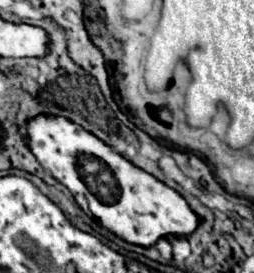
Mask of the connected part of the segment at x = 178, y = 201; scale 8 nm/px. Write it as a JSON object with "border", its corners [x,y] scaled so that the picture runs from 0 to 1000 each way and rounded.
{"border":[[[138,425],[106,440],[106,535],[154,586],[154,601],[256,674],[295,718],[335,784],[390,806],[484,879],[555,901],[602,901],[657,857],[744,864],[776,835],[776,791],[728,740],[728,725],[492,586],[461,549],[429,542],[406,513],[335,484],[311,454],[240,425]]]}

